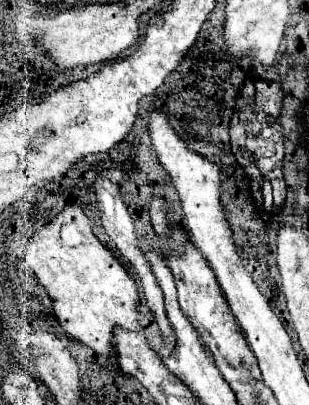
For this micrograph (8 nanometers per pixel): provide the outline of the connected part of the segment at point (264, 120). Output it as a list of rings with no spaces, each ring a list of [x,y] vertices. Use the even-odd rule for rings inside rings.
[[[255,80],[255,96],[247,98],[243,94],[235,100],[235,114],[231,118],[231,146],[233,154],[237,156],[237,162],[245,168],[245,174],[253,190],[253,198],[257,202],[257,208],[261,210],[261,188],[263,182],[271,182],[273,194],[275,194],[275,208],[279,208],[285,200],[285,182],[283,182],[283,128],[279,122],[281,106],[283,106],[283,88],[279,82],[273,80]],[[245,150],[251,152],[251,156],[245,156]]]

